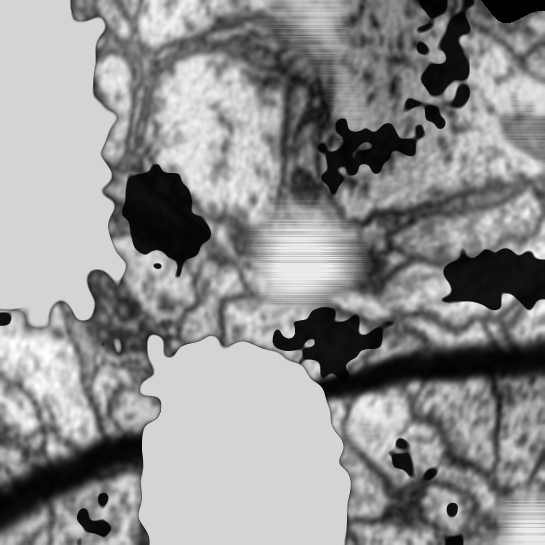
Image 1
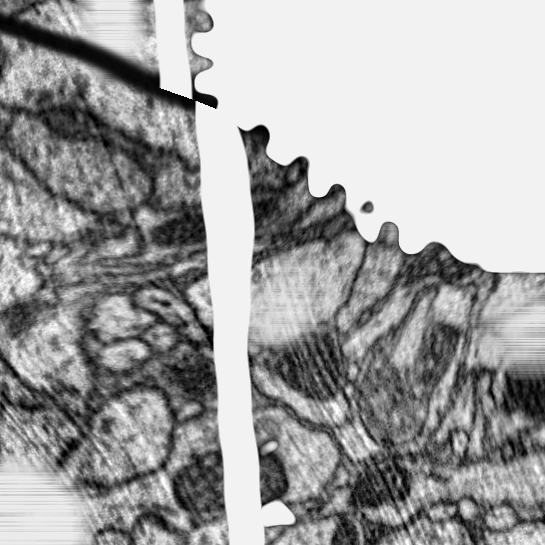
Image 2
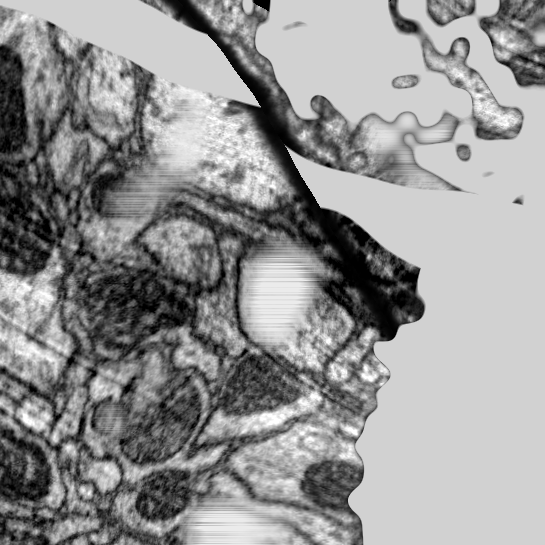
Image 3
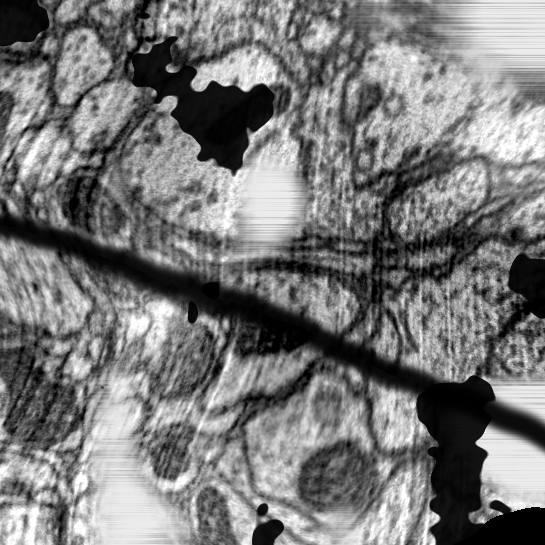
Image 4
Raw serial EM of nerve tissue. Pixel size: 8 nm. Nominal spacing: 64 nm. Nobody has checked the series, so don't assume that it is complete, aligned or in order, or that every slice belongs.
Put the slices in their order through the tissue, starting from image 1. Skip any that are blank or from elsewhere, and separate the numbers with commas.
1, 2, 3, 4

